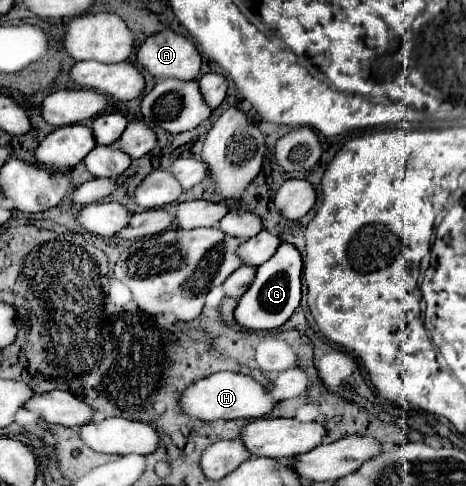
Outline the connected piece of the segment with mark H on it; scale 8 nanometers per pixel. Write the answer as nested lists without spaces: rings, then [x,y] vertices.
[[[222,371],[222,373],[214,373],[210,377],[204,377],[196,383],[190,383],[190,387],[186,387],[186,391],[180,397],[180,405],[186,415],[210,423],[210,421],[218,421],[218,419],[264,417],[272,411],[272,407],[276,405],[276,399],[270,393],[266,393],[266,389],[260,383],[256,383],[252,377]]]

